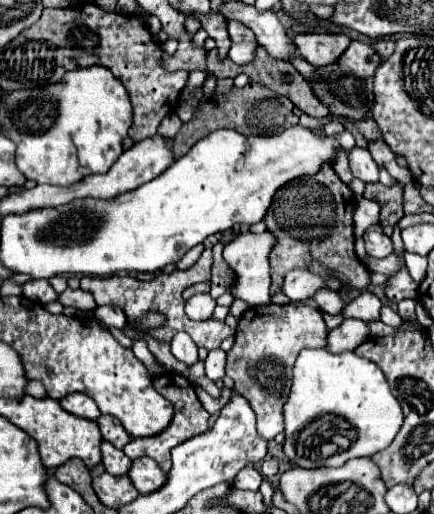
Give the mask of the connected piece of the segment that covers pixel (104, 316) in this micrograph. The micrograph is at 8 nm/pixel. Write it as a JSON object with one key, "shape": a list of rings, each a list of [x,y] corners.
{"shape":[[[116,305],[96,307],[96,311],[94,311],[94,317],[96,317],[100,323],[108,325],[108,327],[120,327],[120,329],[122,329],[122,327],[126,325],[124,311],[122,311],[120,307],[116,307]]]}

